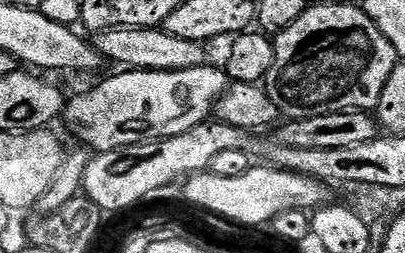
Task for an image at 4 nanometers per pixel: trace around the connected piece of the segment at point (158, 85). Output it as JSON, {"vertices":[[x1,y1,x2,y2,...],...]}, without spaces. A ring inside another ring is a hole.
{"vertices":[[204,65,184,71,123,69,118,73,120,75,111,75,108,79,101,80,92,91,87,91,84,95,75,95,72,99,70,96,63,109,61,123,77,138,84,139,88,143,86,146,95,153,177,137,197,125,208,122,212,118,216,101,227,92,229,86,226,70,222,66]]}

